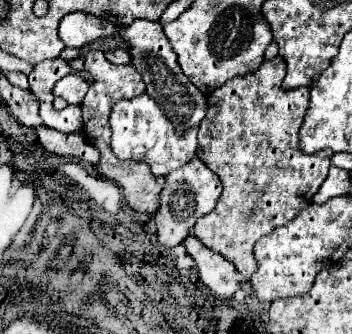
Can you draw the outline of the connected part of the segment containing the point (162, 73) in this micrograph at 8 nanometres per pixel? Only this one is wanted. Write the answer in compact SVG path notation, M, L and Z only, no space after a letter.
M134 21L126 31L122 31L122 37L128 41L128 49L116 49L116 51L106 51L106 57L110 63L116 65L130 65L130 55L132 55L132 65L134 69L142 75L142 81L146 83L146 93L164 109L164 115L176 125L176 133L186 133L192 127L198 127L200 121L206 117L206 95L184 77L176 53L172 51L168 39L164 37L162 25L156 21Z

